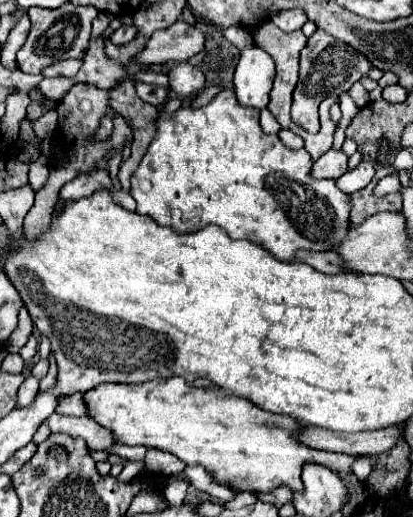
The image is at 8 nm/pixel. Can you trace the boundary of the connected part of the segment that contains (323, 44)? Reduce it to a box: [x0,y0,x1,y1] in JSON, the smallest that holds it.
[292,29,372,133]

